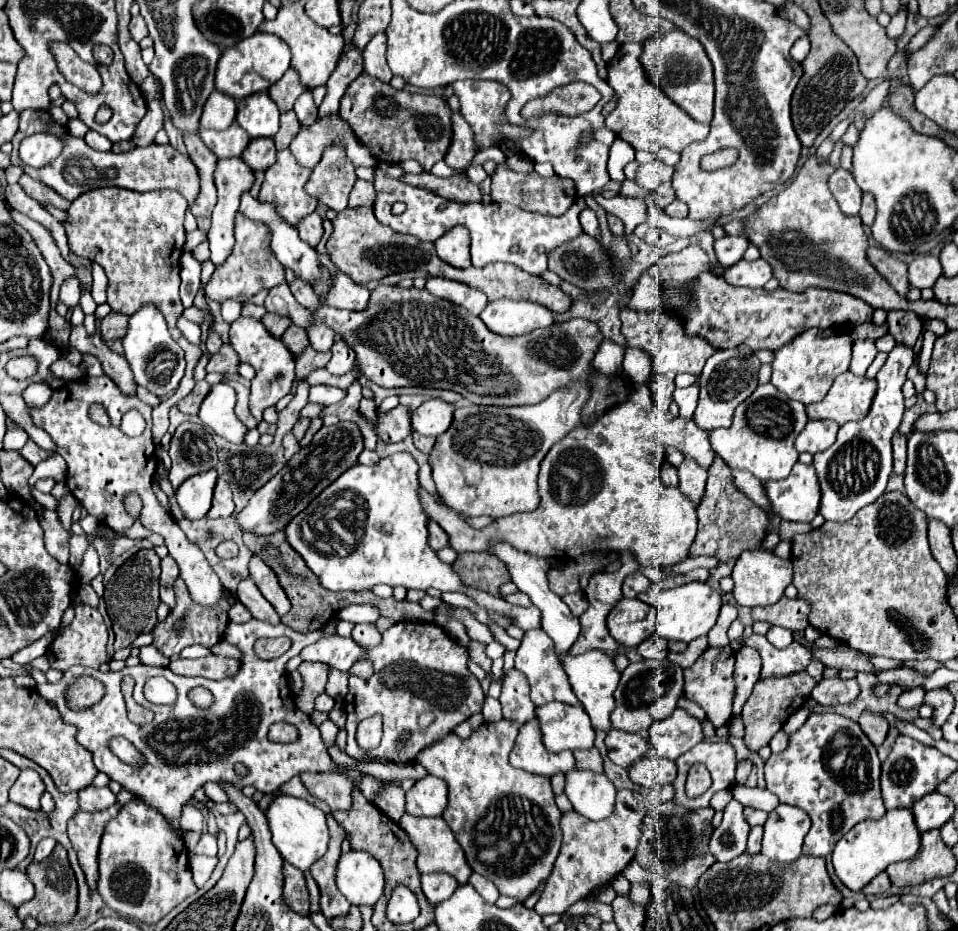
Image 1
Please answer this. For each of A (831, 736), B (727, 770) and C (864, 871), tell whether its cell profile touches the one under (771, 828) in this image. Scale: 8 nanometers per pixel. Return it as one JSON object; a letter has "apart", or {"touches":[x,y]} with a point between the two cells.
{"A":{"touches":[807,815]},"B":"apart","C":"apart"}

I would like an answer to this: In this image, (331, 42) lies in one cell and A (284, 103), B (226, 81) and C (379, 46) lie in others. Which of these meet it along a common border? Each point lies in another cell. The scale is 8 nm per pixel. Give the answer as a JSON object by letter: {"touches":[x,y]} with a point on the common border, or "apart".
{"A":{"touches":[299,78]},"B":{"touches":[283,41]},"C":"apart"}

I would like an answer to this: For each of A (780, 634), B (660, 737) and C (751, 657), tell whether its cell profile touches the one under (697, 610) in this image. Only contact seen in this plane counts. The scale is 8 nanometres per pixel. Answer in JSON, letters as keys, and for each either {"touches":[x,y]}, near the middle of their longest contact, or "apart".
{"A":"apart","B":"apart","C":"apart"}

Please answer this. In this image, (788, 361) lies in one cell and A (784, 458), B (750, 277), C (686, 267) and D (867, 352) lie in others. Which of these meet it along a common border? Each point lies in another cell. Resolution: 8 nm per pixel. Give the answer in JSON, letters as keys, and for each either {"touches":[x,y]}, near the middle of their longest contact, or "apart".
{"A":{"touches":[787,395]},"B":"apart","C":{"touches":[808,329]},"D":{"touches":[850,356]}}

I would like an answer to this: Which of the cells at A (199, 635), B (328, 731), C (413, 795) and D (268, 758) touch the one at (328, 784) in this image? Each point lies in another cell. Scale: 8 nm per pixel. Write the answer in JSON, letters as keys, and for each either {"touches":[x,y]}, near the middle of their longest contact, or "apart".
{"A":"apart","B":"apart","C":"apart","D":{"touches":[330,772]}}

